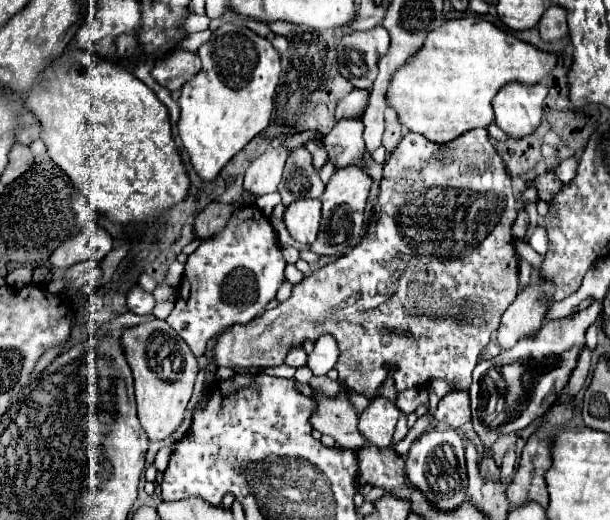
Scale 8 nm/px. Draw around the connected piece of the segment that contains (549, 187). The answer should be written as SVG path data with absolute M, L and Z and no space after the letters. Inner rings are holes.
M545 172L545 174L537 176L537 178L533 180L533 186L537 188L539 198L545 200L545 202L549 202L551 198L555 198L555 196L561 192L561 188L563 188L561 182L555 178L553 172Z

